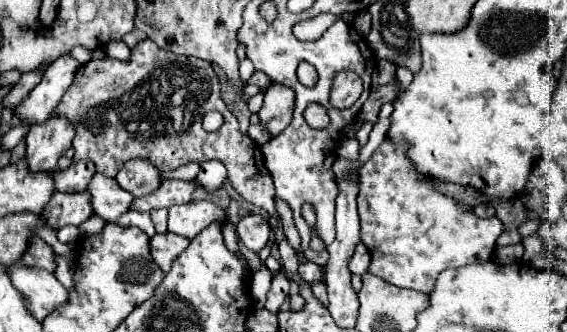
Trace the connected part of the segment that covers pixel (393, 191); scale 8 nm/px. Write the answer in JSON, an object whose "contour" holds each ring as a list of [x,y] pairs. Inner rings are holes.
{"contour":[[[385,139],[371,159],[361,167],[361,187],[357,195],[361,217],[361,243],[371,251],[369,273],[385,281],[429,293],[441,271],[471,263],[487,263],[495,251],[495,241],[505,225],[499,217],[481,219],[461,211],[451,197],[437,193],[407,163],[407,147],[395,147]]]}

